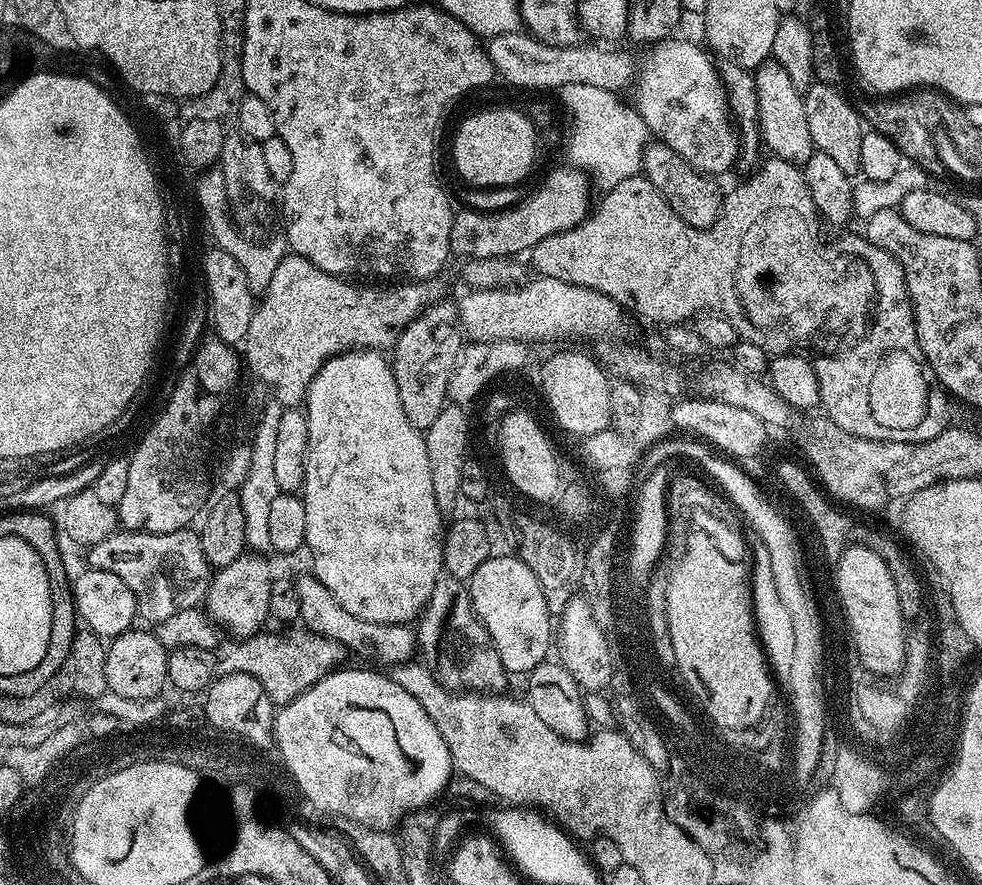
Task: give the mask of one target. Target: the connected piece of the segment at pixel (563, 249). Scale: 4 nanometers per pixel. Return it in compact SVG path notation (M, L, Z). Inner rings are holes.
M768 158L768 161L766 161L749 180L742 181L732 193L729 191L727 195L723 197L723 211L717 220L708 228L695 228L684 222L682 218L671 209L671 206L667 204L666 198L654 188L643 174L626 178L626 182L618 182L618 186L607 189L601 196L604 197L602 197L601 200L599 197L594 211L583 224L574 226L562 234L550 234L550 238L542 238L542 242L538 242L538 246L532 248L530 253L532 262L530 261L530 264L532 268L533 266L537 268L535 271L539 273L539 275L545 276L546 278L558 278L562 282L570 282L574 286L586 286L590 290L605 292L611 300L617 300L621 308L627 310L629 313L637 312L638 315L645 316L646 319L653 320L654 323L660 324L659 326L684 324L685 322L691 321L697 314L719 314L725 319L730 320L740 334L747 333L745 331L749 331L750 325L748 315L744 312L744 306L741 305L736 308L736 296L732 296L733 274L729 268L736 264L736 250L742 248L742 238L746 238L746 230L750 230L750 226L754 226L754 222L758 222L760 214L764 212L764 209L768 208L786 206L787 208L800 210L806 218L817 218L818 216L816 207L814 206L814 198L810 198L810 192L804 181L803 171L801 171L797 165L775 158Z

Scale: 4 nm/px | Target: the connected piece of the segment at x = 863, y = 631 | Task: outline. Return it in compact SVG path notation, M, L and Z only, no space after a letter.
M852 544L845 549L836 566L836 595L839 607L844 607L844 616L848 619L849 630L852 631L850 644L857 654L859 667L864 667L876 676L899 677L904 671L904 660L907 658L906 630L901 625L894 579L882 558L865 544Z

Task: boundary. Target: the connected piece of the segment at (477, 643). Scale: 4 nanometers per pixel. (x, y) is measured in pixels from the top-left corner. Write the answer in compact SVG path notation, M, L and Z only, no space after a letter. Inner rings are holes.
M462 580L448 582L450 596L448 613L444 616L444 633L440 636L440 649L436 652L436 668L434 675L440 685L449 692L483 693L491 690L500 694L510 680L510 673L502 666L502 658L498 658L498 650L486 630L486 626L476 616L472 608L472 599L468 597L468 584Z

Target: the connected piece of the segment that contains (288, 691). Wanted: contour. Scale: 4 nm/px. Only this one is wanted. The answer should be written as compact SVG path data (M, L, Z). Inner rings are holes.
M262 630L233 643L236 645L219 657L217 671L221 675L246 673L257 678L273 705L277 707L289 704L322 677L335 671L344 662L344 656L346 657L346 649L337 640L326 639L307 630L282 635L268 631Z

